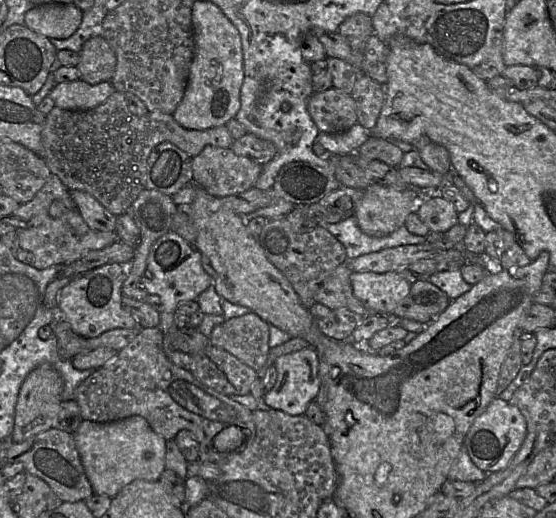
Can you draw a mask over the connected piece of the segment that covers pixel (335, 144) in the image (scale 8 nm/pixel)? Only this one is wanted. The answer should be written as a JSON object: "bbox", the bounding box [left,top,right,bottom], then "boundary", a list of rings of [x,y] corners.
{"bbox":[315,124,370,155],"boundary":[[[359,124],[341,133],[319,133],[315,142],[321,144],[330,155],[351,155],[370,137],[369,131]]]}

